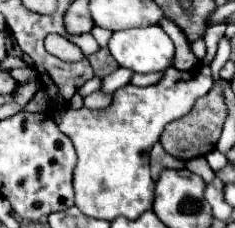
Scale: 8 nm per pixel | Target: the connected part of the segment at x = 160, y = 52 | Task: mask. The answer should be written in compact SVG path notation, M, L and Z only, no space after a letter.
M159 26L113 32L109 50L119 66L141 74L167 70L175 54L171 38Z

